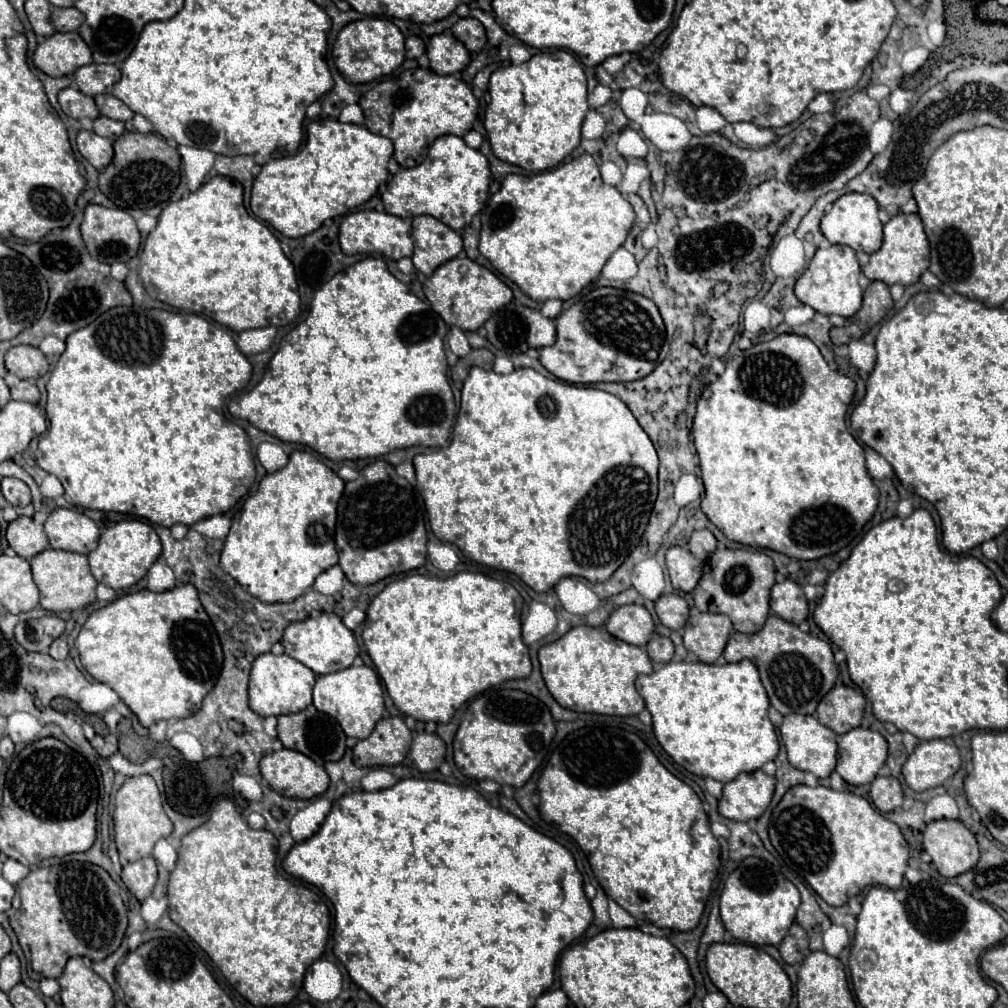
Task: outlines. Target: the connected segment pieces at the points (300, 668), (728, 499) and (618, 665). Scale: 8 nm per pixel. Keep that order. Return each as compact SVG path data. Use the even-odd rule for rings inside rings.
M260 654L250 672L250 708L260 716L280 716L280 714L294 714L304 710L308 704L312 704L312 688L314 688L314 672L304 666L302 662L290 658L288 654Z
M780 334L778 338L762 344L754 344L748 350L742 350L738 356L730 358L726 362L724 374L720 374L712 384L708 384L698 400L698 410L694 416L692 426L692 440L698 450L700 458L700 472L704 480L704 498L702 498L702 512L708 516L708 520L722 530L722 534L732 540L754 548L768 548L782 552L796 560L816 560L828 554L838 552L840 548L848 546L864 528L864 524L872 518L876 506L878 506L878 488L874 486L872 478L866 472L864 466L864 448L854 440L854 436L846 428L846 410L854 396L856 384L838 372L832 372L826 360L822 358L816 344L798 334Z
M576 626L556 642L542 646L538 660L550 694L568 710L608 716L636 716L644 710L634 680L638 674L650 674L652 662L646 650L618 640L605 627Z

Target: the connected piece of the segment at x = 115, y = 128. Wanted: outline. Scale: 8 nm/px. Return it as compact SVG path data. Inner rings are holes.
M98 116L94 120L94 132L108 140L116 140L118 136L124 134L124 122L118 122L118 120L112 120L106 116Z

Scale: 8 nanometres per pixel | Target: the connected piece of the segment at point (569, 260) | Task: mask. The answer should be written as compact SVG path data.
M582 154L572 162L560 164L554 170L538 174L508 174L502 188L480 212L482 228L479 251L492 262L492 266L536 302L550 298L570 300L580 294L602 272L606 260L620 248L634 222L634 210L618 188L604 184L598 164L590 154Z

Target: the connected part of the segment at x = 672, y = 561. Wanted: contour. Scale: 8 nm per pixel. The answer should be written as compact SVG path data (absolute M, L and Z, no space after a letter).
M680 546L668 548L666 566L676 592L692 592L702 576L702 562Z

